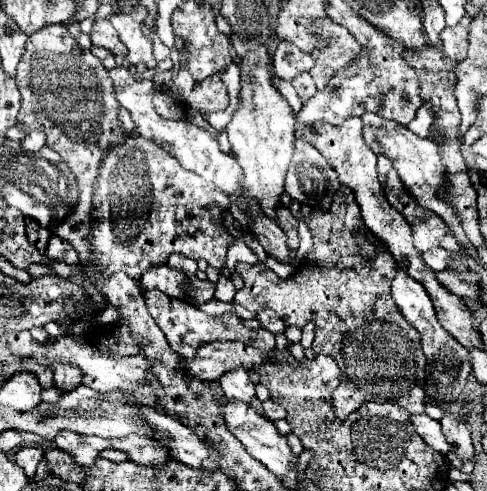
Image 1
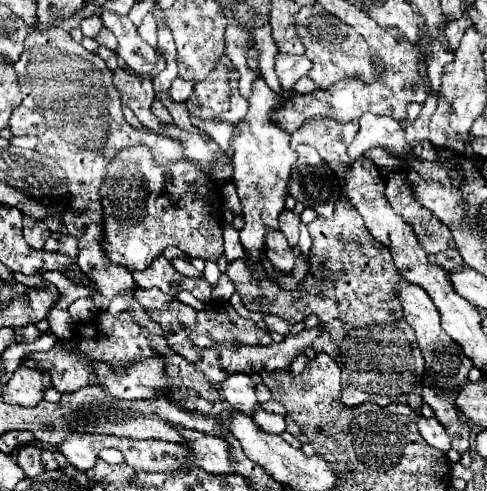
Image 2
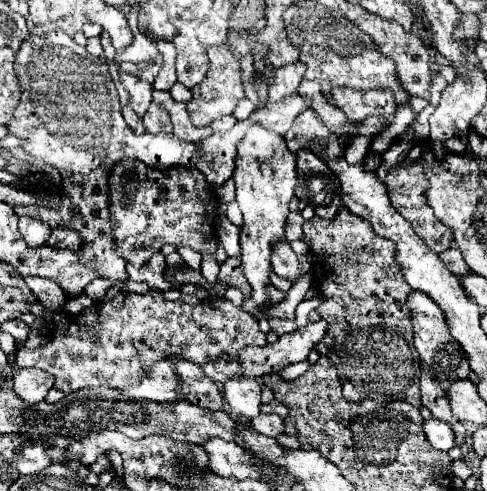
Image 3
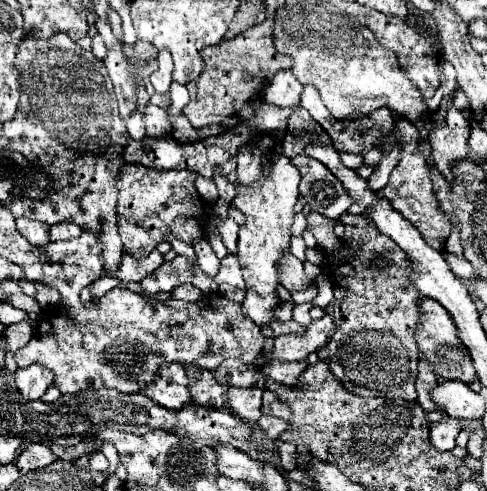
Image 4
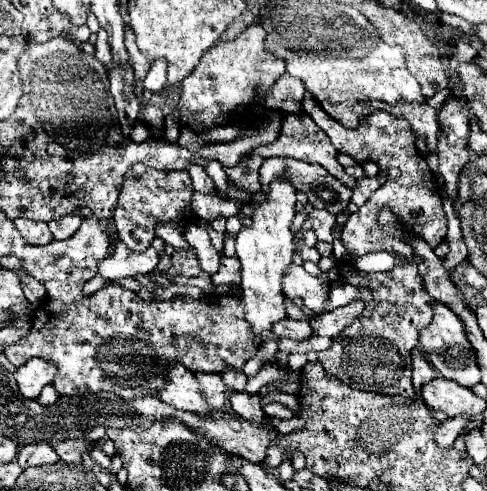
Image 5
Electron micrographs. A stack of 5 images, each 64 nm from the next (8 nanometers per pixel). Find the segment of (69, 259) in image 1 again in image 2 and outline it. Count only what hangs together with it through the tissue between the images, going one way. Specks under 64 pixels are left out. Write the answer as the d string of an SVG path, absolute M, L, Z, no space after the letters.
M54 232L54 234L48 238L44 250L66 254L66 256L70 256L72 260L76 260L76 256L78 256L76 238L72 238L72 236L64 236L64 234L58 234L58 232Z

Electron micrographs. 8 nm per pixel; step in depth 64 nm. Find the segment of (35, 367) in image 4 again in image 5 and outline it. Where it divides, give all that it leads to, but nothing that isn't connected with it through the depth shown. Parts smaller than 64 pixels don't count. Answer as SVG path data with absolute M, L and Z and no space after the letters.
M32 358L24 366L20 366L14 372L14 378L18 382L18 388L24 398L38 398L42 388L52 384L56 376L56 366L48 364L46 360Z

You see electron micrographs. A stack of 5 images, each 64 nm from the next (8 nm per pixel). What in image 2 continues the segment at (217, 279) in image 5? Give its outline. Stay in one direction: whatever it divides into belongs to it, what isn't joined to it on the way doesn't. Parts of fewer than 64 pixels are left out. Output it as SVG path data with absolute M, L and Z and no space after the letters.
M340 196L334 208L332 218L316 218L308 224L312 234L312 248L308 254L308 270L304 280L296 284L294 290L282 288L264 266L246 266L244 260L234 260L228 264L226 276L236 284L236 294L242 298L242 304L252 312L274 314L284 318L290 324L306 320L306 316L316 314L318 326L322 334L314 340L314 352L326 352L340 364L342 368L342 392L340 404L346 408L354 408L360 402L374 404L406 404L416 412L422 408L422 374L424 374L424 358L418 348L416 336L410 324L402 316L400 302L396 300L394 288L400 282L400 272L392 260L388 246L376 244L372 234L364 228L360 214L354 212L354 206Z

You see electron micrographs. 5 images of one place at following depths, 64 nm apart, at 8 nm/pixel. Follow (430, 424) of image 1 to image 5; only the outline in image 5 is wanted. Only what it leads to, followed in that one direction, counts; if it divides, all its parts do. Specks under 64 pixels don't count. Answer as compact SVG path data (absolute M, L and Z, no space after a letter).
M454 416L454 418L448 418L446 422L438 424L434 428L434 440L440 448L452 448L458 432L466 426L468 418L466 416Z

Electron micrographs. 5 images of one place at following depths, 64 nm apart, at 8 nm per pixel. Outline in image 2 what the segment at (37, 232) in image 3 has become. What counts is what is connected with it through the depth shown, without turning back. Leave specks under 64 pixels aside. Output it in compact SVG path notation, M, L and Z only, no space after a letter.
M22 212L22 214L23 237L32 248L36 248L36 250L42 250L47 238L51 234L50 230L45 225L45 220L40 222L40 220L34 220L32 216L24 214L24 212Z

